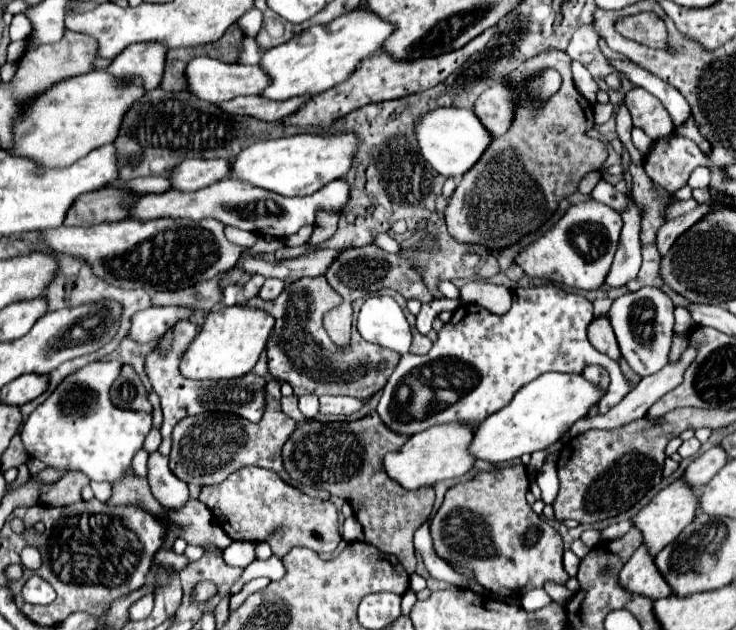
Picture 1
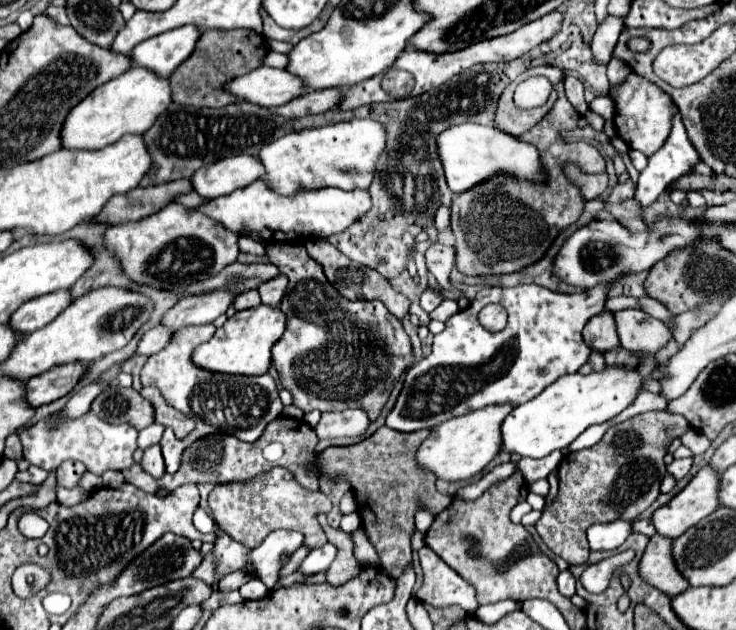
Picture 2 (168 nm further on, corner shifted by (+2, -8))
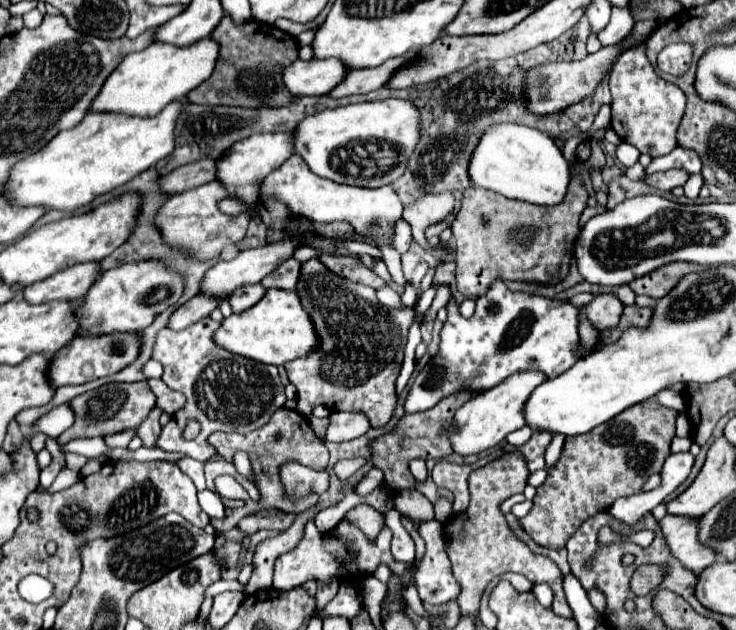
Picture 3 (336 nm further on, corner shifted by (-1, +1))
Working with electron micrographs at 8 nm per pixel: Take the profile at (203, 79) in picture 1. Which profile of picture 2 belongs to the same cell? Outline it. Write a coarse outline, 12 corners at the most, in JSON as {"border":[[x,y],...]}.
{"border":[[266,65],[226,83],[262,107],[306,93],[300,77]]}

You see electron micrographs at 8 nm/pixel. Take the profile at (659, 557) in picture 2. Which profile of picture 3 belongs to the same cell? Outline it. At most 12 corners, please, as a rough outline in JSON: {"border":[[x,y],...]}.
{"border":[[665,516],[665,542],[687,570],[699,574],[715,552],[697,540],[697,520]]}

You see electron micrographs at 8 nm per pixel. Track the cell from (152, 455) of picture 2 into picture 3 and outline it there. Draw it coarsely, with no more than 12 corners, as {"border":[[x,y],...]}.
{"border":[[155,408],[137,428],[145,448],[155,448],[161,434],[161,408]]}

